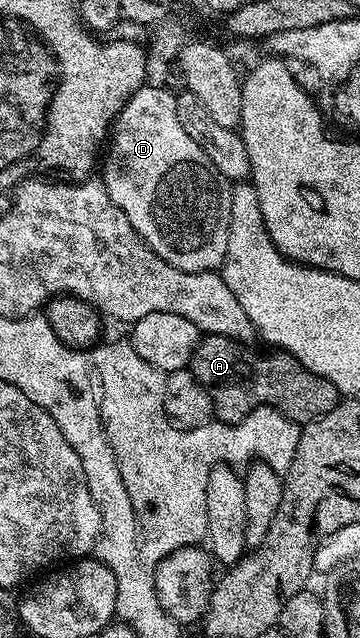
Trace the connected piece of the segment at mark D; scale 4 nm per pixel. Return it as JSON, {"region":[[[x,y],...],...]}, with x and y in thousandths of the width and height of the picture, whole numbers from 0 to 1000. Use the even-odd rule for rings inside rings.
{"region":[[[400,135],[344,165],[300,212],[278,279],[300,296],[300,309],[311,309],[344,340],[356,340],[367,359],[378,359],[394,378],[467,409],[467,415],[533,428],[606,425],[622,397],[633,397],[644,288],[617,276],[611,265],[600,265],[600,259],[589,259],[561,229],[511,208],[511,196],[500,196],[500,183],[489,183],[494,158],[486,144],[453,136]]]}

